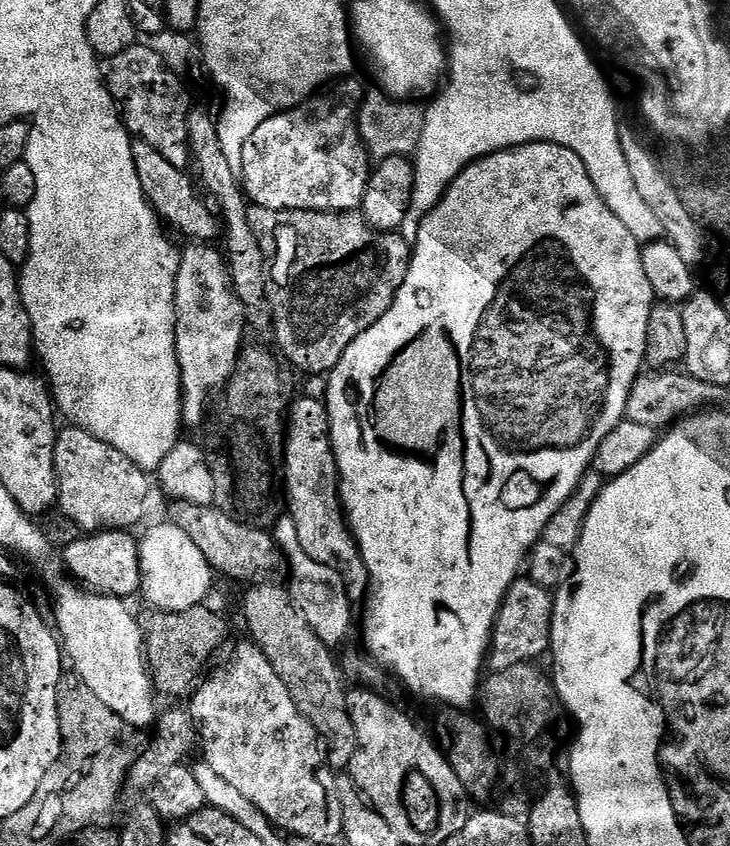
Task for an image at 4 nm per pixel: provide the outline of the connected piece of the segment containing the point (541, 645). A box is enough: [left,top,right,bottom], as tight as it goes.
[486,578,552,672]

